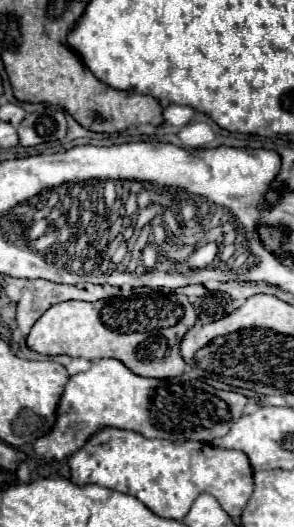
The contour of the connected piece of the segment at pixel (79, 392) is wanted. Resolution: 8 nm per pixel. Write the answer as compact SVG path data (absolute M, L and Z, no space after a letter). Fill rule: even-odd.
M104 358L104 360L96 360L90 370L80 372L68 380L62 400L58 404L56 426L50 434L42 436L36 442L34 452L38 458L44 458L44 460L64 460L74 452L78 452L86 444L86 440L96 432L100 432L102 428L122 428L122 430L138 432L146 438L166 438L174 442L182 442L182 440L212 442L230 432L232 424L242 416L246 404L248 404L248 398L244 394L216 390L198 378L188 378L186 374L172 380L144 378L128 370L120 360Z

